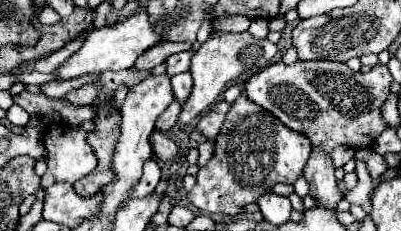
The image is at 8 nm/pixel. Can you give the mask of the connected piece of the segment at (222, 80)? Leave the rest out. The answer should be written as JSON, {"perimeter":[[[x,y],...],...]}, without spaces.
{"perimeter":[[[217,32],[213,38],[209,38],[207,42],[201,44],[201,48],[193,54],[191,58],[191,76],[193,76],[193,90],[189,94],[189,98],[185,100],[181,114],[177,118],[177,124],[187,126],[191,124],[199,114],[203,114],[205,110],[209,110],[209,106],[215,102],[215,98],[231,84],[239,78],[239,74],[249,72],[249,70],[263,70],[265,66],[269,66],[267,62],[271,62],[271,58],[275,56],[277,46],[273,42],[269,42],[267,38],[257,40],[253,38],[249,32],[241,32],[241,34],[233,34],[233,32]]]}

